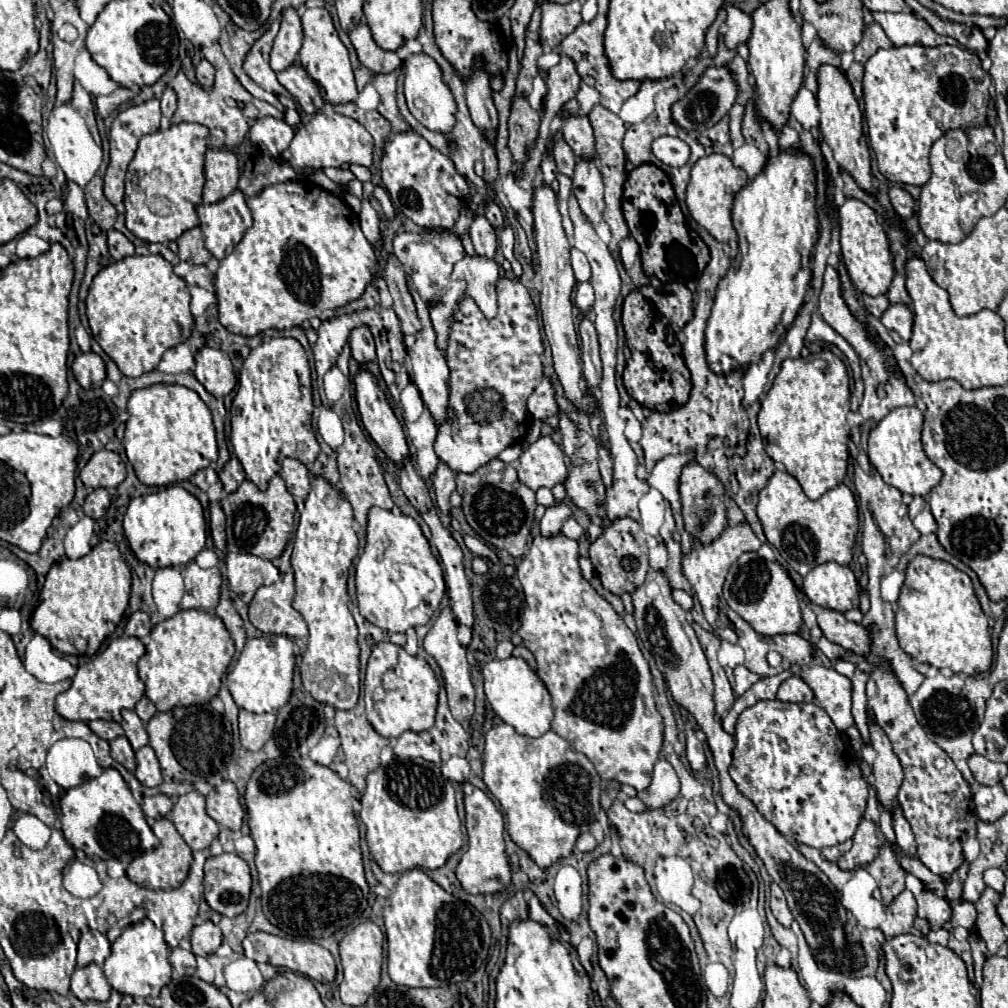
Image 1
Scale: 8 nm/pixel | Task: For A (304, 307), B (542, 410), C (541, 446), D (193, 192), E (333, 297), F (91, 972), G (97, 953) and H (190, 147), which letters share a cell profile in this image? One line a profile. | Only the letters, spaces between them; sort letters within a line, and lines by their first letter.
A E
B
C
D H
F
G

